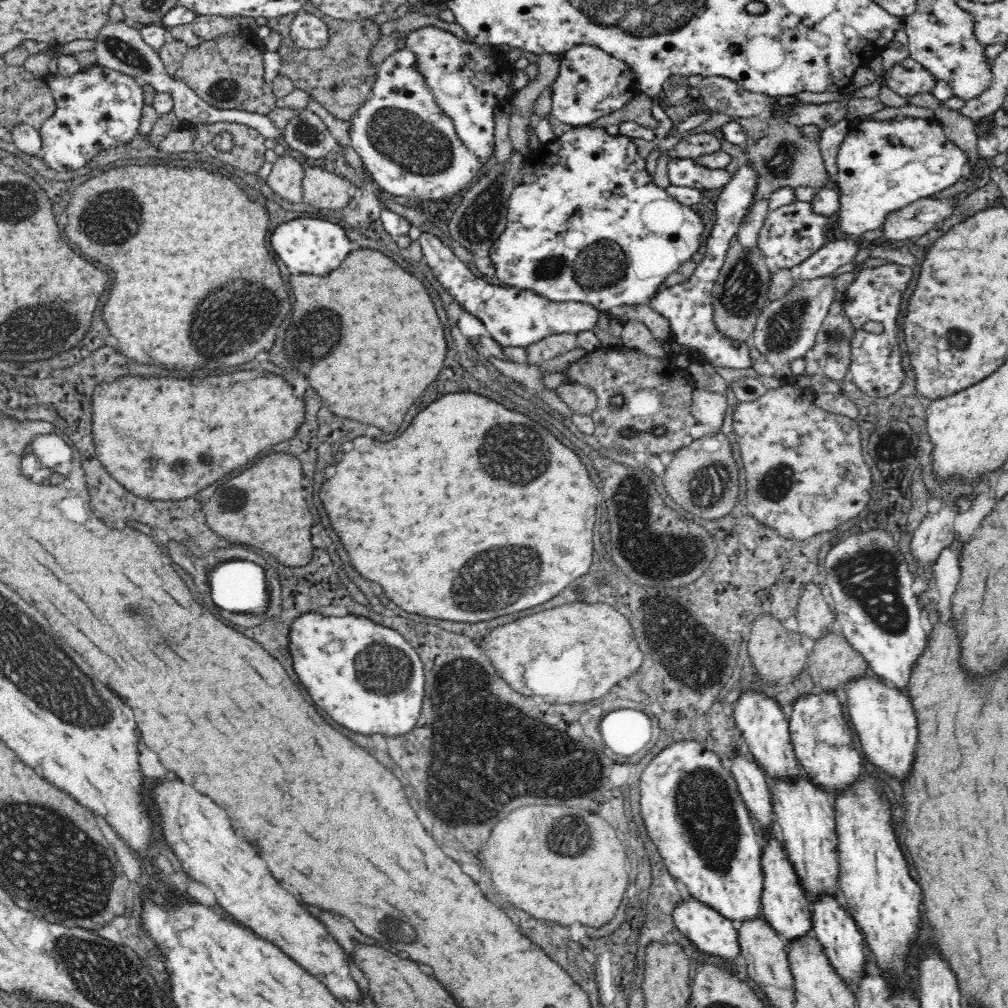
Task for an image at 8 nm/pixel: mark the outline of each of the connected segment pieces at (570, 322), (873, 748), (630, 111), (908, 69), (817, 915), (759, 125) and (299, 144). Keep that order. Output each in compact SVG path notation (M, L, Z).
M423 232L419 242L422 246L426 266L431 268L434 277L444 286L461 308L482 321L489 336L501 348L520 346L525 350L539 340L556 334L580 334L586 330L596 330L600 310L588 302L553 302L534 290L516 289L513 286L495 286L475 276L469 264L462 262L440 239Z
M872 673L846 683L844 690L848 695L851 724L858 734L864 759L873 764L877 770L886 773L888 779L894 777L902 784L902 780L908 778L912 770L916 742L918 742L918 732L916 732L918 724L911 699L908 700L900 689L882 683Z
M640 92L622 108L603 116L602 118L597 118L594 122L591 122L589 126L603 126L606 128L612 124L619 125L621 122L632 121L642 126L650 127L654 123L652 112L653 102L654 97L644 92Z
M911 56L885 72L888 88L910 98L915 94L930 93L936 88L937 78Z
M824 895L811 903L813 911L812 935L816 937L816 940L820 941L822 950L826 957L828 957L830 965L842 977L842 981L850 989L855 984L856 992L859 982L863 981L864 976L866 976L866 957L864 957L864 952L862 951L863 934L859 931L859 927L856 926L854 919L844 910L841 897Z
M762 114L739 117L736 120L742 125L747 136L742 146L750 156L752 167L756 167L759 171L755 200L769 198L776 189L784 186L794 189L809 186L817 189L830 187L839 196L837 176L831 176L827 171L819 143L804 137L800 133L801 127L791 125L780 118Z
M308 109L288 121L283 136L289 149L298 150L306 160L325 158L337 148L336 139L330 134L328 127Z

